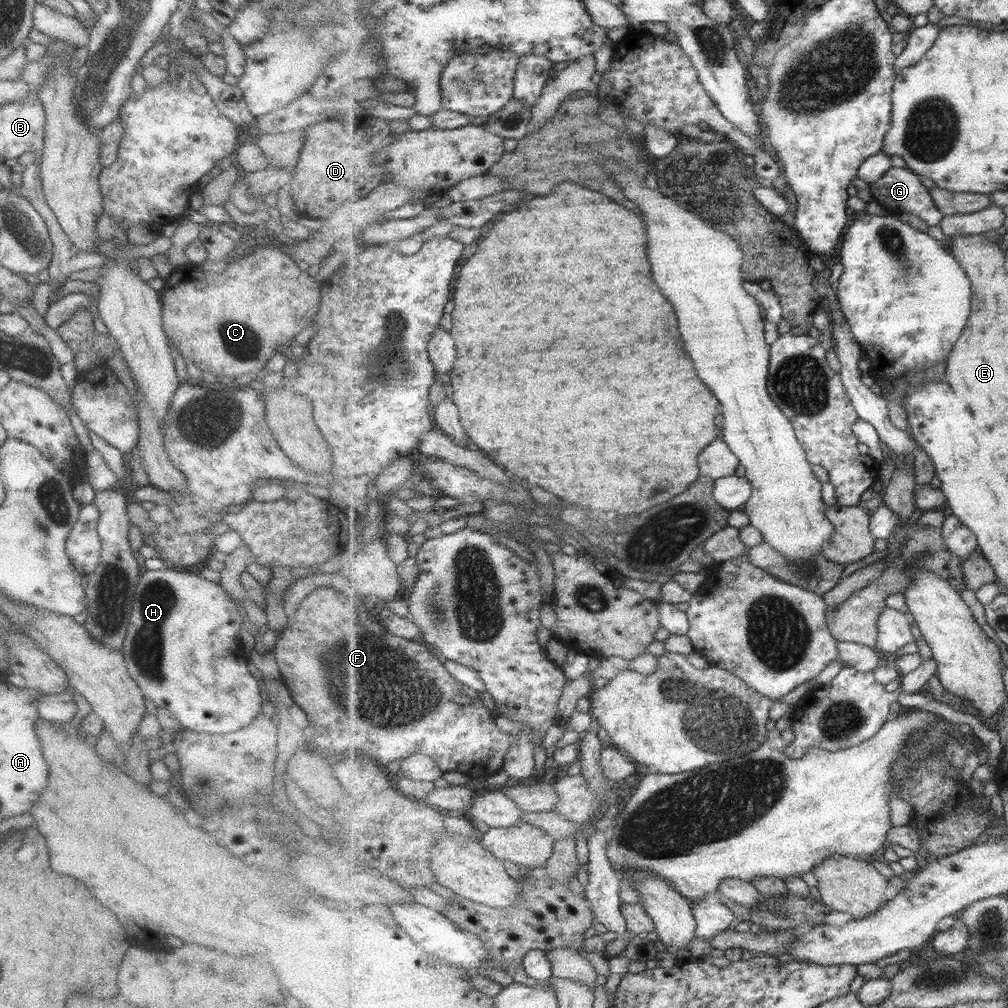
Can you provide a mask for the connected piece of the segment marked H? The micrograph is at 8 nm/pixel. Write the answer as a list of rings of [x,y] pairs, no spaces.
[[[143,568],[133,590],[131,614],[122,653],[128,676],[158,708],[167,708],[182,728],[197,733],[225,734],[251,723],[261,713],[261,682],[247,670],[247,653],[238,636],[243,613],[219,584],[193,572]]]

